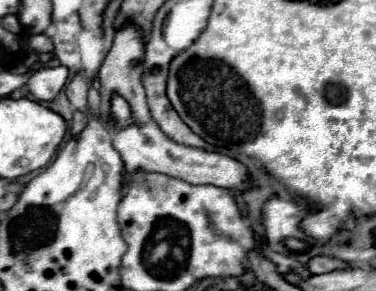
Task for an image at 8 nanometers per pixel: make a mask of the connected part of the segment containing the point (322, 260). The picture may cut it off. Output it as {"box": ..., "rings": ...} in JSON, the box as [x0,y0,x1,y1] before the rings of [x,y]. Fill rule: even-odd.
{"box":[307,257,351,273],"rings":[[[315,257],[307,263],[307,267],[313,271],[313,273],[327,273],[327,271],[343,271],[343,269],[351,269],[349,263],[343,263],[339,259],[329,259],[329,257]]]}

